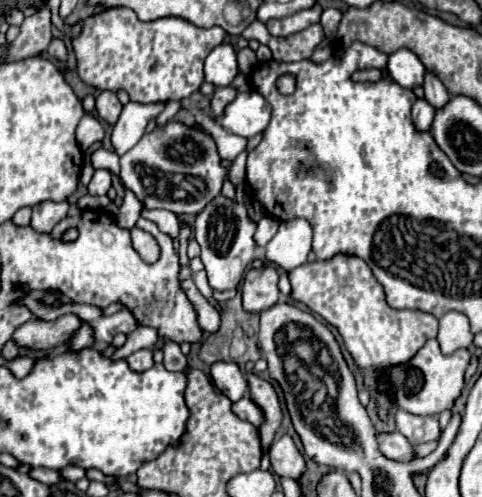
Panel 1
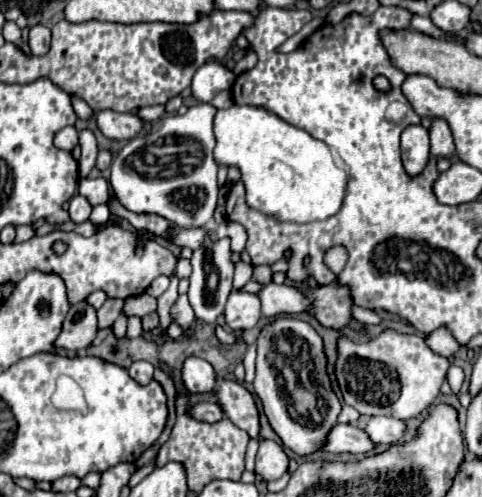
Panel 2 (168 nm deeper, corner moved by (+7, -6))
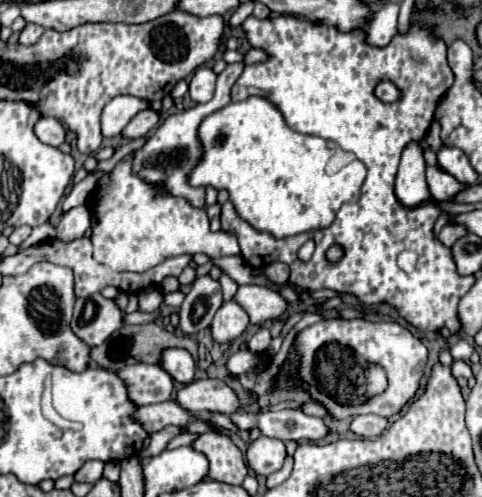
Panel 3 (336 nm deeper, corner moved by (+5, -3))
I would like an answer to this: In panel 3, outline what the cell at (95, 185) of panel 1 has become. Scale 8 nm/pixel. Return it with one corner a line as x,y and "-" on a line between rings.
78,205
70,211
64,213
64,217
60,219
58,223
58,239
76,239
76,237
82,237
86,233
86,229
90,227
90,221
92,221
92,213
86,205

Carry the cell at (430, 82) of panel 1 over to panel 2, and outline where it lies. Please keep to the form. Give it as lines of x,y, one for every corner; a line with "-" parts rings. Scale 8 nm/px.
434,118
432,128
430,128
430,154
452,160
454,152
456,152
454,150
454,138
452,138
448,124
440,118

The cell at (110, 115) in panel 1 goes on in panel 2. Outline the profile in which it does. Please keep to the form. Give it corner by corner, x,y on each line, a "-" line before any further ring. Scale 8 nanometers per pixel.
112,110
98,112
96,114
96,124
106,138
116,140
116,142
136,138
142,132
142,128
146,126
146,122
140,116
118,114
118,112
112,112

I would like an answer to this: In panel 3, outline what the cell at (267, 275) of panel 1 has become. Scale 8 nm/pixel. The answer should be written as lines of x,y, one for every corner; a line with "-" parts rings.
234,299
224,301
212,321
212,335
218,343
234,341
236,337
240,337
244,333
244,329
248,325
250,325
248,313

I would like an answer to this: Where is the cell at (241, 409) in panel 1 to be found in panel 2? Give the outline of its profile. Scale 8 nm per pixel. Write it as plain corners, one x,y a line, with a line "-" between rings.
204,400
204,402
198,402
198,404
194,404
194,406
190,406
190,412
188,412
192,418
196,418
196,420
204,420
204,422
218,422
218,420
222,420
224,418
224,414
222,414
222,408
216,404
216,402
208,402
208,400

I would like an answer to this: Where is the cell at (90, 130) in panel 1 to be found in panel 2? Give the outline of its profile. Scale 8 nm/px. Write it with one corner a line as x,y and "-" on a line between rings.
66,126
64,130
56,132
56,138
54,138
54,146
56,148
72,150
76,144
78,144
78,132
76,132
74,126

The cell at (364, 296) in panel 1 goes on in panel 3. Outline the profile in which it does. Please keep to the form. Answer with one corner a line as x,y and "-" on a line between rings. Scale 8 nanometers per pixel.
242,285
234,301
246,309
246,313
250,315
250,323
254,325
276,321
288,309
288,301
278,291
260,285

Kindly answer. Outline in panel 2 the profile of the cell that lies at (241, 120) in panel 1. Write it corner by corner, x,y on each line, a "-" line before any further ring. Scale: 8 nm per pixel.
238,104
218,110
214,118
214,136
216,164
228,168
236,166
240,170
240,180
246,188
246,204
250,208
260,210
278,222
298,224
326,220
340,210
348,174
338,166
346,162
322,140
312,138
296,126
292,128
280,116
264,108

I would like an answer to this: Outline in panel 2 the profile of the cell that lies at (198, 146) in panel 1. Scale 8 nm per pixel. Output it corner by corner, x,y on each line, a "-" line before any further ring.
196,104
196,110
188,110
186,114
166,116
150,126
146,136
136,136
118,152
116,160
112,162
112,176
110,184
122,206
132,212
154,212
162,218
170,220
176,226
192,228
192,226
206,226
212,222
216,198
218,198
218,184
216,184
216,162
212,156
214,150
214,134
212,134
212,120
216,108
212,104

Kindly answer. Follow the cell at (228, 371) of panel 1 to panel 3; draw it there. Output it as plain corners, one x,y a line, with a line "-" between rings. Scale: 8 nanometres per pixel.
166,349
162,353
162,369
168,371
178,383
188,385
194,381
196,375
196,361
192,359
192,355
184,349

